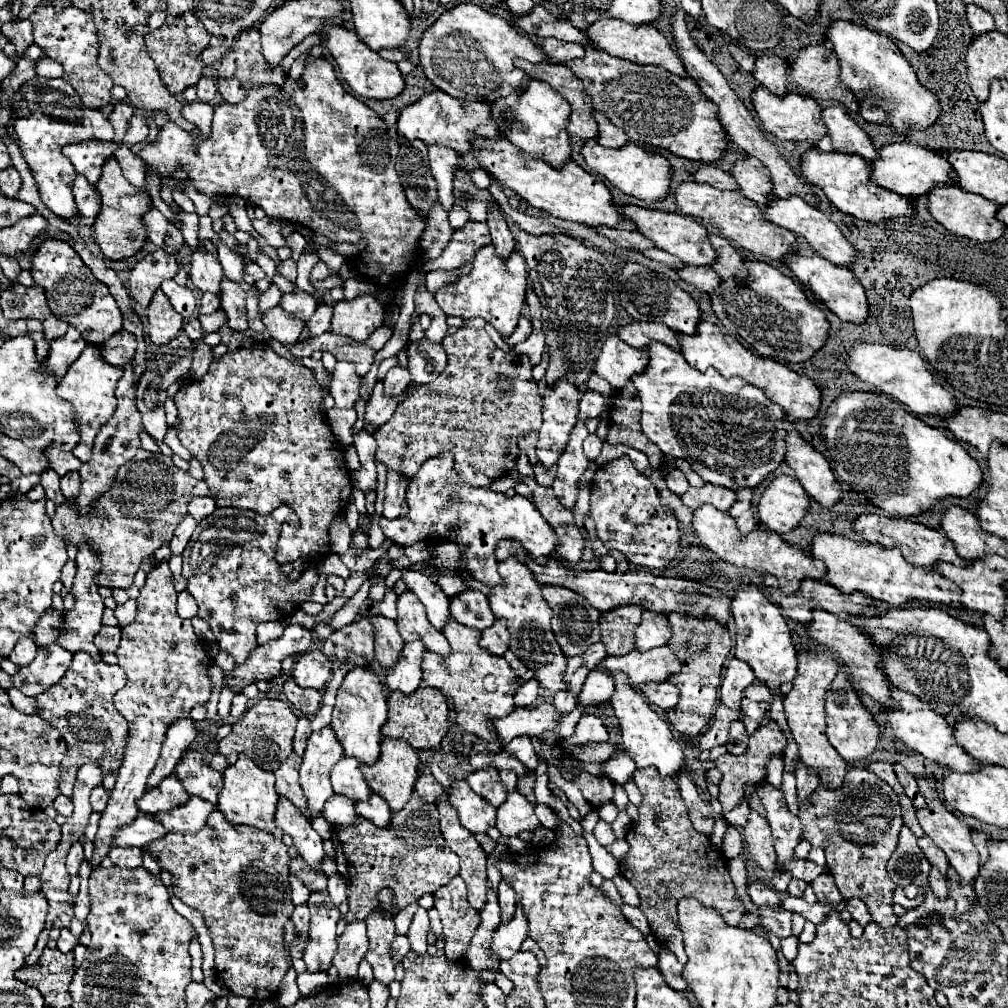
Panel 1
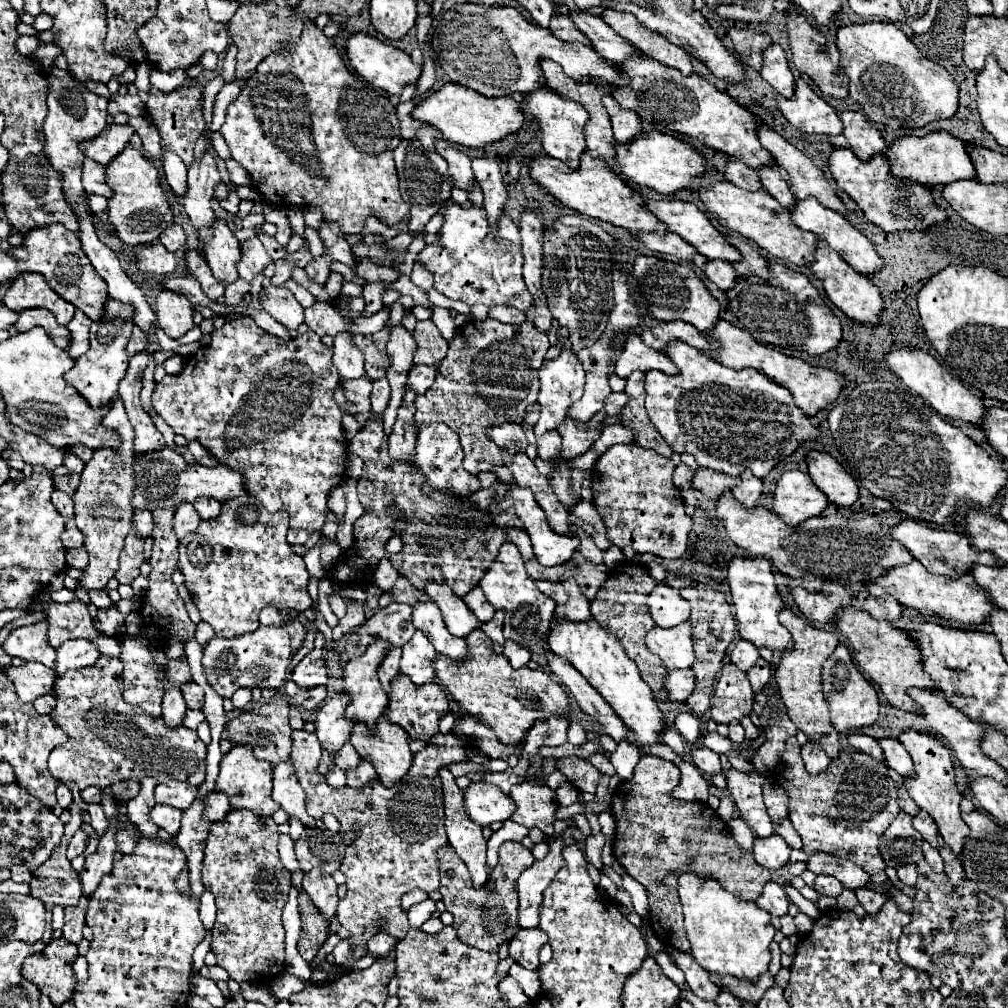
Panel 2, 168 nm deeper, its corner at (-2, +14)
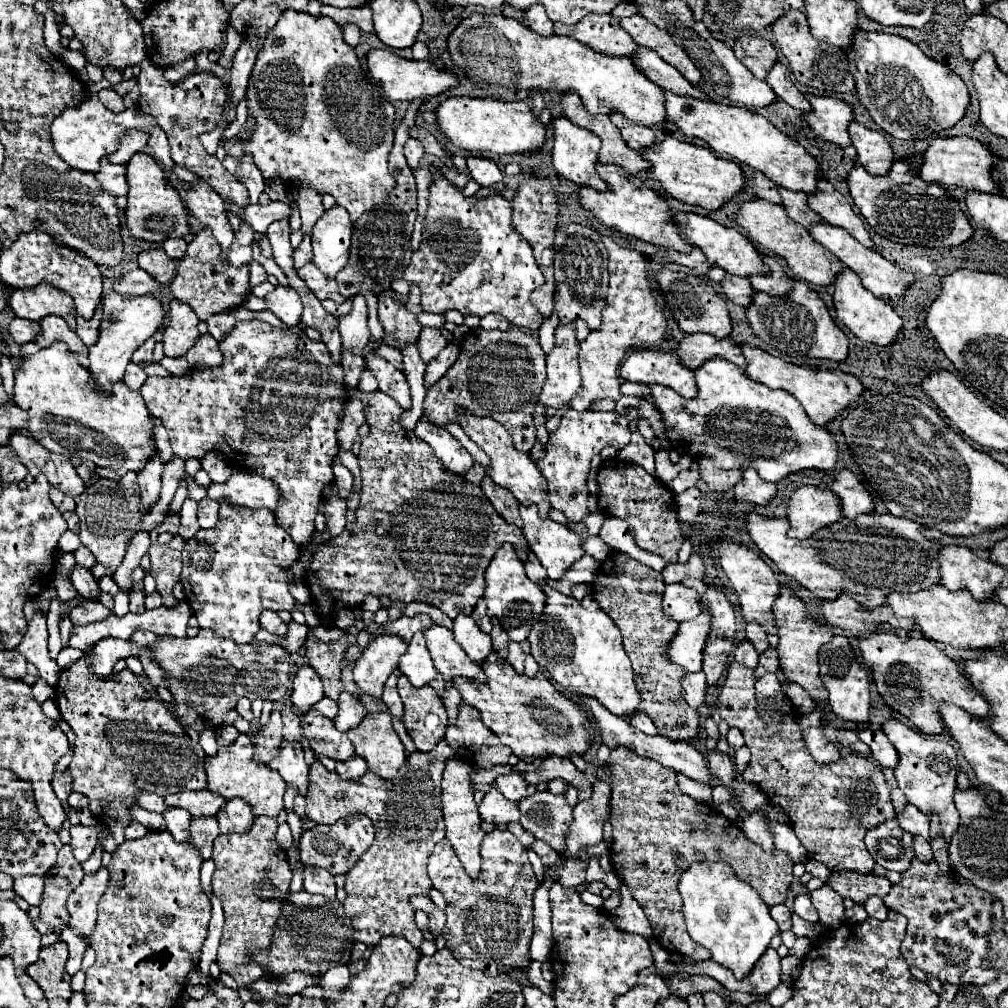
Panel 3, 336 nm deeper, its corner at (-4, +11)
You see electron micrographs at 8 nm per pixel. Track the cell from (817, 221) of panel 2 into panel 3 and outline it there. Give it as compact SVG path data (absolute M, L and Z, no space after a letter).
M819 222L819 224L811 226L809 234L811 234L819 244L823 244L829 252L833 252L847 268L851 268L853 272L857 272L857 276L861 278L861 284L863 284L873 296L877 296L877 298L881 298L881 300L891 300L891 298L903 296L905 290L909 288L909 284L915 280L913 274L909 274L909 272L897 268L895 264L891 264L889 260L885 260L881 254L877 254L877 252L865 248L861 242L857 242L857 240L855 240L847 230L843 230L843 228L837 228L837 226L833 228L833 226L827 224L827 222Z

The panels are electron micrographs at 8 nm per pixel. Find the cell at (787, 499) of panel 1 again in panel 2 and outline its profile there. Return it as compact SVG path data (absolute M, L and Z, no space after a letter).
M785 471L777 481L773 511L781 521L791 527L819 515L827 503L827 497L813 485L811 477L803 471Z

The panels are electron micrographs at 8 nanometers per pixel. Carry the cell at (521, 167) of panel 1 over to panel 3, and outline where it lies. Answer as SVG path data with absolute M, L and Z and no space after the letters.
M597 164L597 172L607 182L609 190L607 192L597 192L593 188L579 188L579 200L581 200L585 210L593 212L609 228L613 228L617 232L623 232L627 236L635 236L643 242L657 244L657 246L663 246L667 250L675 250L675 252L681 252L681 254L691 252L693 246L689 246L681 238L679 228L675 226L673 212L671 212L669 204L661 198L659 192L655 192L651 188L635 188L629 180L629 174L625 170L621 170L619 166Z

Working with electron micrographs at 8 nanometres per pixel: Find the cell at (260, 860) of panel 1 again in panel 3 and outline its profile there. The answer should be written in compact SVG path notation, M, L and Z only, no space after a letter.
M257 816L251 832L247 834L219 834L213 846L215 874L213 894L221 900L225 912L223 936L219 942L217 964L223 972L237 980L237 984L253 984L265 970L253 964L247 950L257 952L271 944L275 922L281 914L281 902L289 894L291 870L287 864L285 850L275 842L277 820L269 816Z

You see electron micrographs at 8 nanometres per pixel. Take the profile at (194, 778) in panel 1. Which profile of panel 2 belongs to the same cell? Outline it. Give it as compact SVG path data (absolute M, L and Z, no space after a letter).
M101 655L99 661L91 667L67 671L63 677L55 679L53 695L57 699L57 705L51 711L51 717L57 725L61 725L63 731L67 731L69 741L51 751L49 757L51 775L57 781L73 781L77 783L79 789L89 785L97 785L103 789L107 785L113 785L115 781L143 779L149 775L157 777L159 783L167 779L177 779L199 787L205 781L207 745L199 739L197 731L187 727L167 729L163 719L153 719L151 715L143 713L143 709L125 703L121 693L123 693L123 663L119 659L105 655Z

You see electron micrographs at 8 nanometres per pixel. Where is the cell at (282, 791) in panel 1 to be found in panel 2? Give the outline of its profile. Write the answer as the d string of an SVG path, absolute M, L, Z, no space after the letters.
M293 731L293 747L289 761L295 767L301 787L305 789L307 813L315 819L321 813L331 813L339 819L341 835L357 833L353 843L347 845L345 857L341 861L341 873L347 877L347 895L339 901L337 921L349 931L351 955L341 965L349 969L355 961L367 955L367 941L377 933L377 919L387 919L385 931L397 939L403 939L409 931L409 921L401 909L401 897L411 889L435 891L439 887L439 849L447 847L445 835L445 815L443 815L443 795L439 767L451 761L465 761L465 749L459 741L447 733L439 733L429 741L429 747L415 753L409 773L395 785L385 787L379 781L371 785L351 789L333 789L317 773L317 763L321 759L321 745L315 733Z

